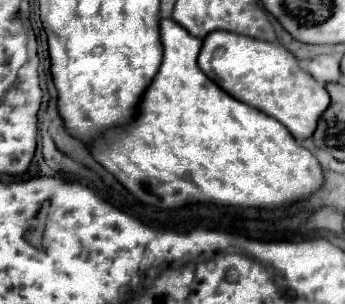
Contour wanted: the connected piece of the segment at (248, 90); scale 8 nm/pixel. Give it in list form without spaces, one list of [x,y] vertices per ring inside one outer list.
[[[211,32],[199,52],[199,68],[227,94],[277,118],[295,138],[309,138],[321,112],[329,104],[323,84],[303,72],[291,52],[279,42],[255,40],[235,32]]]

